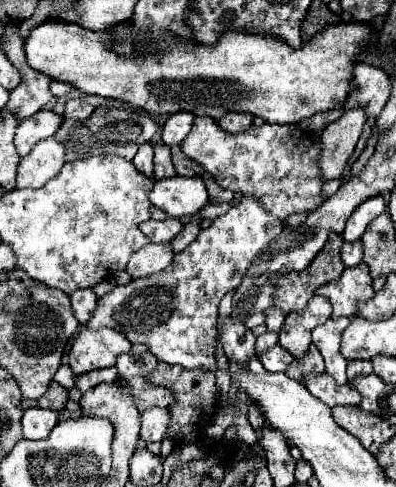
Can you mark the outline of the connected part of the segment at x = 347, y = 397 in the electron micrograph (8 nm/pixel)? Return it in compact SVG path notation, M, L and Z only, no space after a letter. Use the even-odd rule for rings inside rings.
M328 374L308 378L306 388L312 396L320 398L330 408L334 408L334 406L354 406L354 404L358 406L360 398L362 398L354 388L350 388L350 384L336 386L336 382L330 380Z

